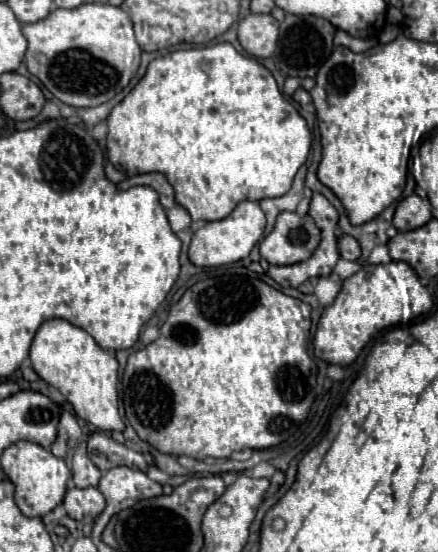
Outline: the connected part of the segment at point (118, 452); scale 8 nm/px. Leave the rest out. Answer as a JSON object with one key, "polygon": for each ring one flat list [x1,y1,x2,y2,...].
{"polygon":[[95,430,89,434,87,456,101,472,105,472,107,468,113,468,113,466,129,466,131,470,147,472,149,466,155,466,155,458,151,452,131,450,125,444,115,442,103,430]]}

